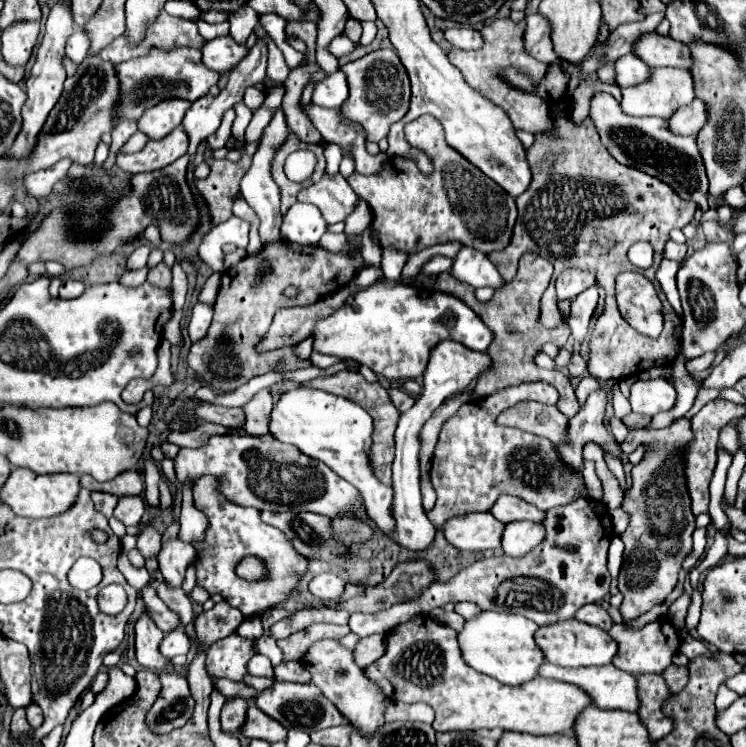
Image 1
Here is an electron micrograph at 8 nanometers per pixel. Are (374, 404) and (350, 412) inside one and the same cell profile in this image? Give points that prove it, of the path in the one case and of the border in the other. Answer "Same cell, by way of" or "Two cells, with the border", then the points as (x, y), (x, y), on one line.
Two cells, with the border (319, 389), (351, 399), (368, 411), (373, 417), (373, 443), (371, 447)

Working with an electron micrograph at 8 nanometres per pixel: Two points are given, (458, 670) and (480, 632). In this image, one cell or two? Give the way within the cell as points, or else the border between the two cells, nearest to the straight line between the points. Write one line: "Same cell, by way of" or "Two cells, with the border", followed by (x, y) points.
Two cells, with the border (458, 632), (457, 638), (461, 654), (464, 661), (470, 667), (476, 668), (476, 671), (497, 679), (500, 683), (513, 686)

